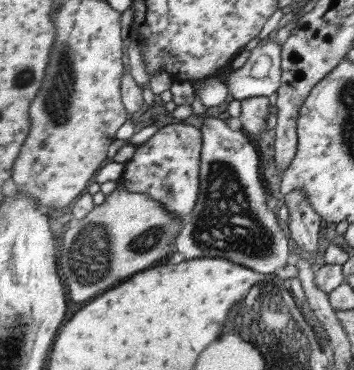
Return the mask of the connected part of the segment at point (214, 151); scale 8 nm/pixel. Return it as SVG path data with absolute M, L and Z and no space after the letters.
M208 116L201 126L202 149L198 199L195 209L184 219L175 250L191 258L225 258L245 264L259 274L279 275L289 262L290 234L267 205L266 189L259 174L260 153L243 131L232 130L223 118Z

